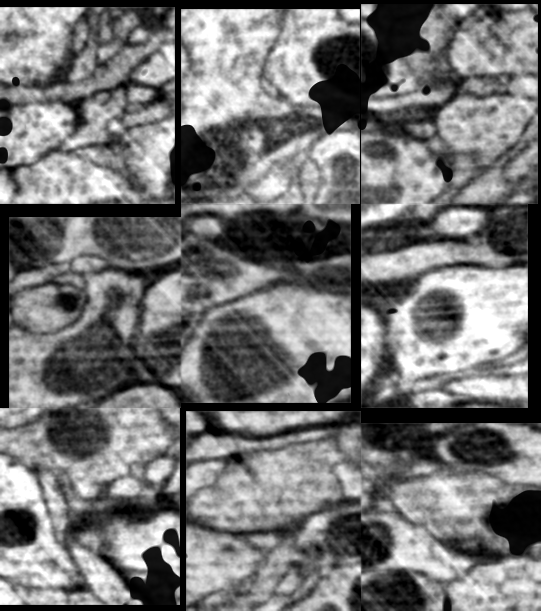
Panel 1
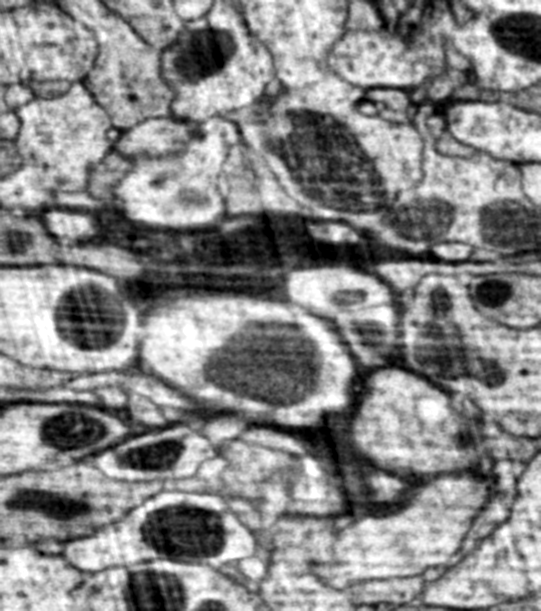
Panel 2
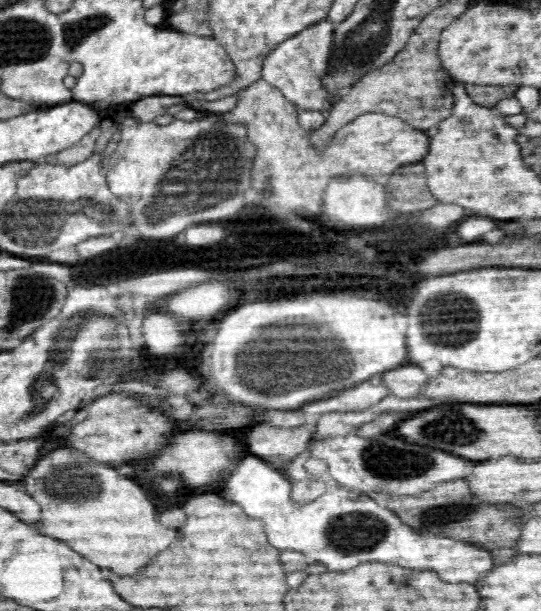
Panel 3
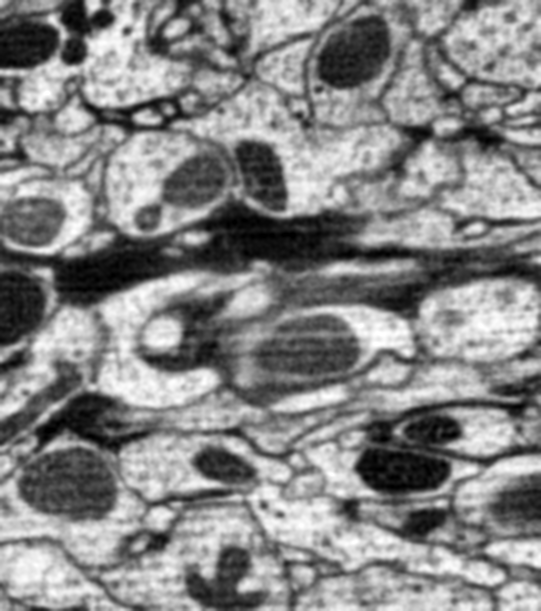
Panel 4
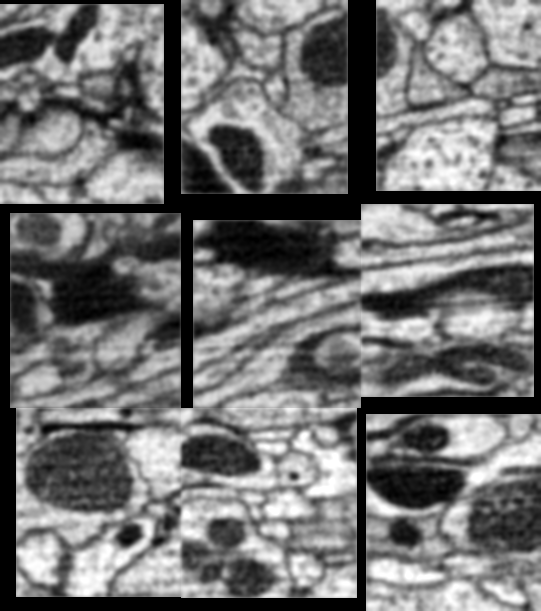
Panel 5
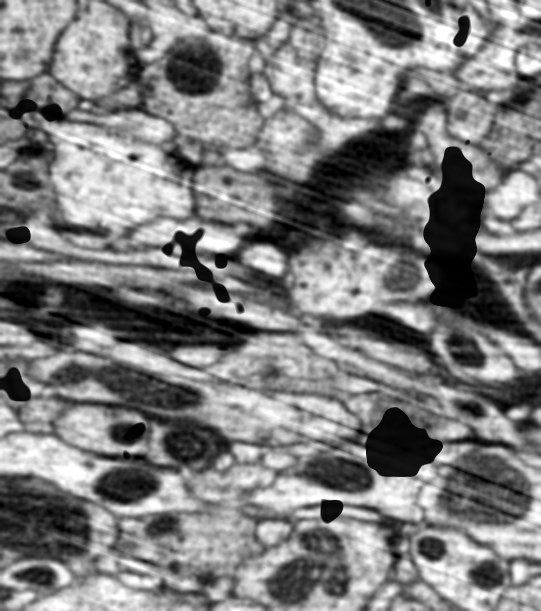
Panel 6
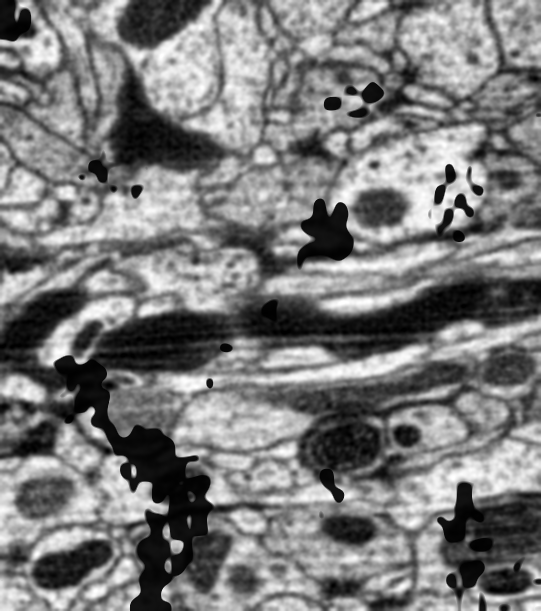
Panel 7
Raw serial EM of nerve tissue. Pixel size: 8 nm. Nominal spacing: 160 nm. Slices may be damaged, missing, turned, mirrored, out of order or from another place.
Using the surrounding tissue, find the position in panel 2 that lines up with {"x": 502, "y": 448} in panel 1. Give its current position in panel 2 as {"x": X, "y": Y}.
{"x": 38, "y": 433}

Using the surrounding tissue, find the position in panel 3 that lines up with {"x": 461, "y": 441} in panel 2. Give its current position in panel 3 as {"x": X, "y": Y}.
{"x": 79, "y": 441}

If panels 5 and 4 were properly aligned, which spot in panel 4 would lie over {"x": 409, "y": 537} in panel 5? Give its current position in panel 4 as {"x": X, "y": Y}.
{"x": 404, "y": 530}

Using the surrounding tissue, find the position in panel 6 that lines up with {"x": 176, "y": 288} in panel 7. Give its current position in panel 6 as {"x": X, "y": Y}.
{"x": 364, "y": 288}

